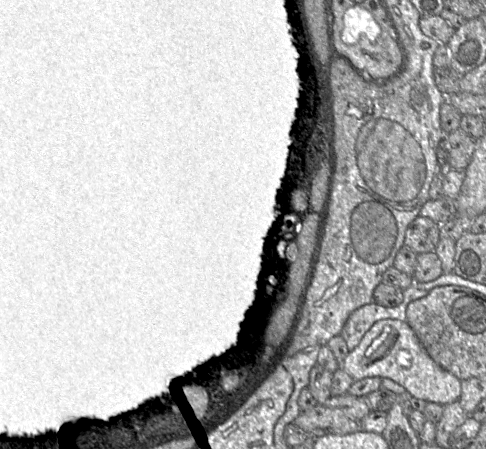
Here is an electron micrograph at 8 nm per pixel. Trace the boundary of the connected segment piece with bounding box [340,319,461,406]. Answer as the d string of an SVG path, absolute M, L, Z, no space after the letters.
M383 319L376 322L359 345L348 353L340 368L354 380L389 378L403 386L409 395L443 406L459 401L461 394L461 381L428 355L406 321Z

